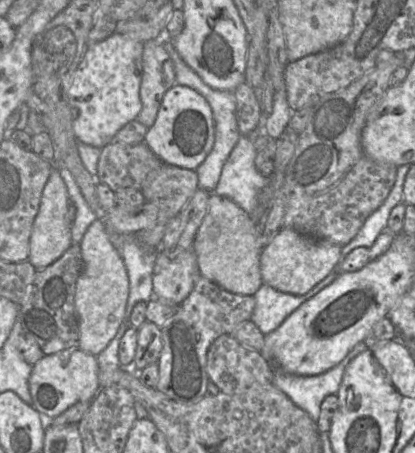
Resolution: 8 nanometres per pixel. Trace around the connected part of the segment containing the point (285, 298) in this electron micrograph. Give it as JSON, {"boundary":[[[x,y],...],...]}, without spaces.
{"boundary":[[[339,273],[330,274],[304,295],[284,293],[263,283],[254,294],[252,321],[266,336],[275,331],[301,304],[331,284]]]}

